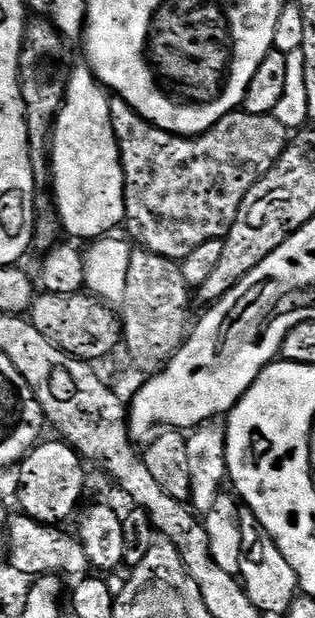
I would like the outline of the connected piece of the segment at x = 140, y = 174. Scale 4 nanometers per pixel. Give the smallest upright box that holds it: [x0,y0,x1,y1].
[109,96,291,260]

